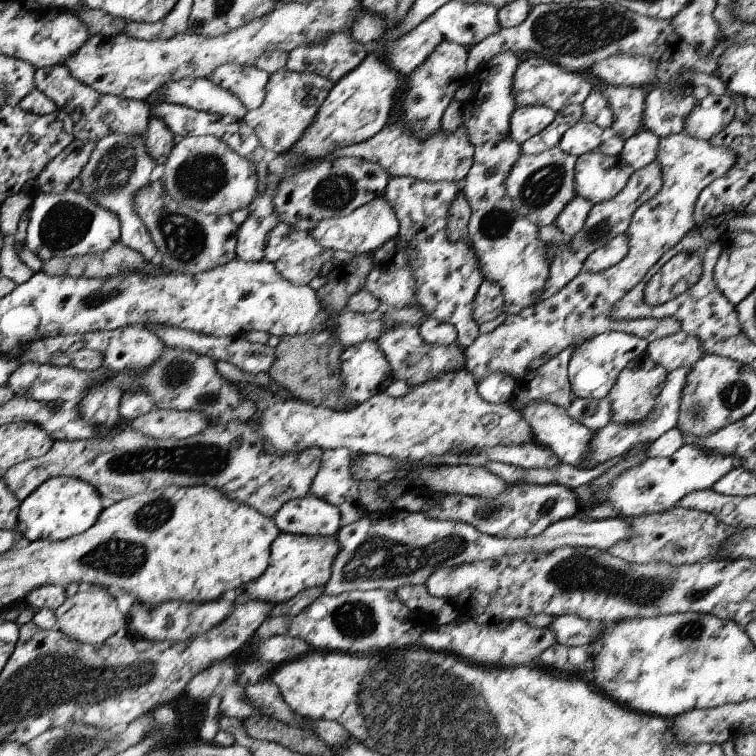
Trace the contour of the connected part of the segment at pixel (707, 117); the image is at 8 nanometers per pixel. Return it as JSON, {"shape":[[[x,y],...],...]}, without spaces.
{"shape":[[[708,95],[697,101],[684,119],[684,132],[705,141],[724,130],[734,118],[735,103],[730,95]]]}

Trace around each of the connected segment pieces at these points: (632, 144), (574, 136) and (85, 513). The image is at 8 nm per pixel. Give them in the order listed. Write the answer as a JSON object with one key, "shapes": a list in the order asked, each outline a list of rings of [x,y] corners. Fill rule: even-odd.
{"shapes":[[[[641,128],[628,140],[625,140],[619,156],[625,164],[630,165],[637,171],[657,160],[660,141],[661,138],[657,134]]],[[[580,120],[562,135],[559,147],[565,153],[579,157],[602,144],[602,132],[601,126]]],[[[54,477],[43,482],[19,506],[17,528],[30,542],[40,539],[63,541],[83,533],[96,522],[102,512],[101,495],[89,482],[76,477]]]]}

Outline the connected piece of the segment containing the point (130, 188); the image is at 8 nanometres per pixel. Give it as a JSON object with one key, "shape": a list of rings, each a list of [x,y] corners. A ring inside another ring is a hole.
{"shape":[[[112,132],[96,142],[89,161],[80,173],[81,187],[78,191],[87,194],[98,205],[116,213],[121,226],[120,242],[143,254],[146,261],[158,259],[159,252],[144,222],[133,206],[133,198],[143,186],[150,184],[150,174],[156,166],[154,159],[147,153],[145,135],[129,137],[124,133]]]}

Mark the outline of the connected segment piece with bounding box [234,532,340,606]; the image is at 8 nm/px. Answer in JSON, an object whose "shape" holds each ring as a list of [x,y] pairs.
{"shape":[[[281,532],[271,544],[269,565],[264,574],[235,590],[236,599],[234,602],[236,606],[250,601],[262,601],[277,605],[288,602],[303,590],[323,587],[331,580],[331,568],[339,548],[336,536],[293,535]]]}

